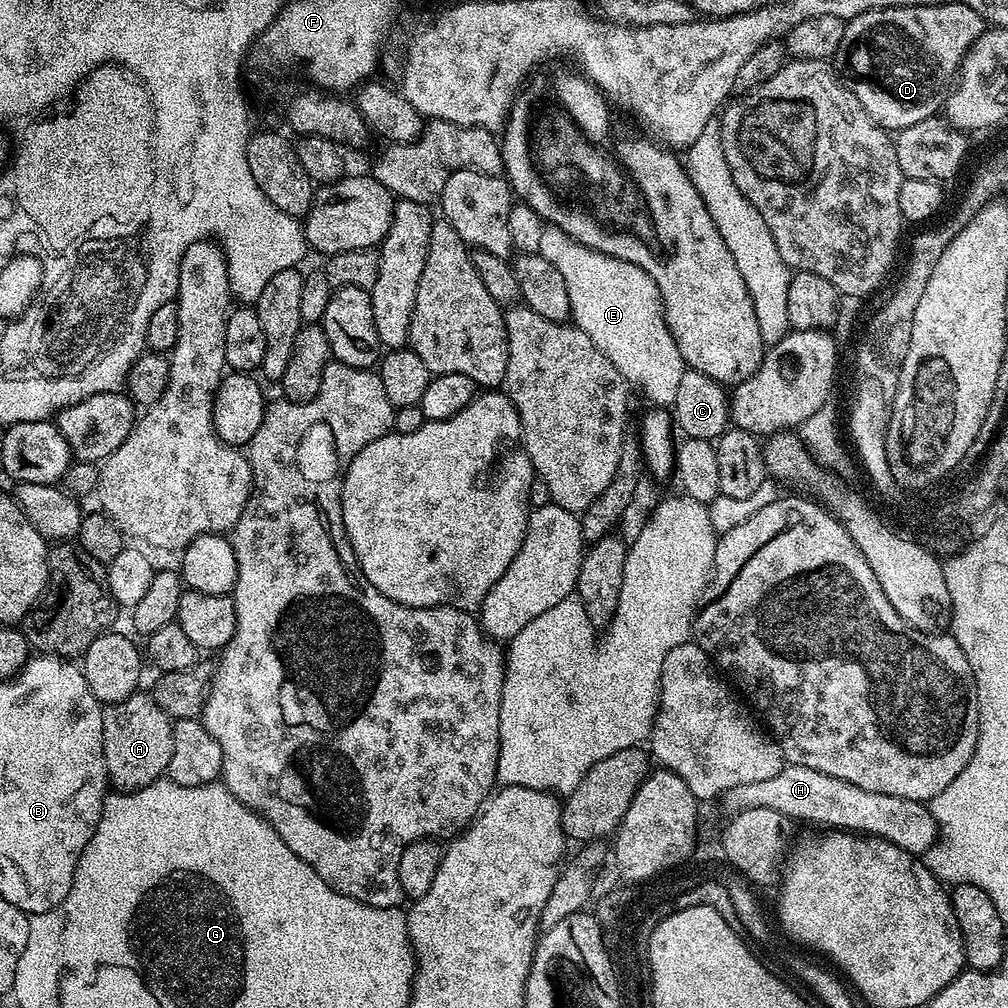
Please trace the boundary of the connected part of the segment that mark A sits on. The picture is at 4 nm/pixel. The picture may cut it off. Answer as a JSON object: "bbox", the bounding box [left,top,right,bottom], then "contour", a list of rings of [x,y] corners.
{"bbox":[102,694,174,792],"contour":[[[133,694],[104,708],[102,750],[106,758],[108,783],[116,792],[137,792],[151,788],[167,773],[170,754],[174,754],[173,721],[151,698]]]}

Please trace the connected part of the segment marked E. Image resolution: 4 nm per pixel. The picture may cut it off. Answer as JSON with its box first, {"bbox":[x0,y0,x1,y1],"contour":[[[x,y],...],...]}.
{"bbox":[539,223,686,406],"contour":[[[545,223],[542,230],[539,254],[552,262],[566,280],[575,327],[581,328],[600,353],[610,358],[618,374],[630,378],[635,391],[637,388],[649,405],[671,406],[686,365],[668,329],[654,278],[634,262],[588,248],[550,223]]]}

